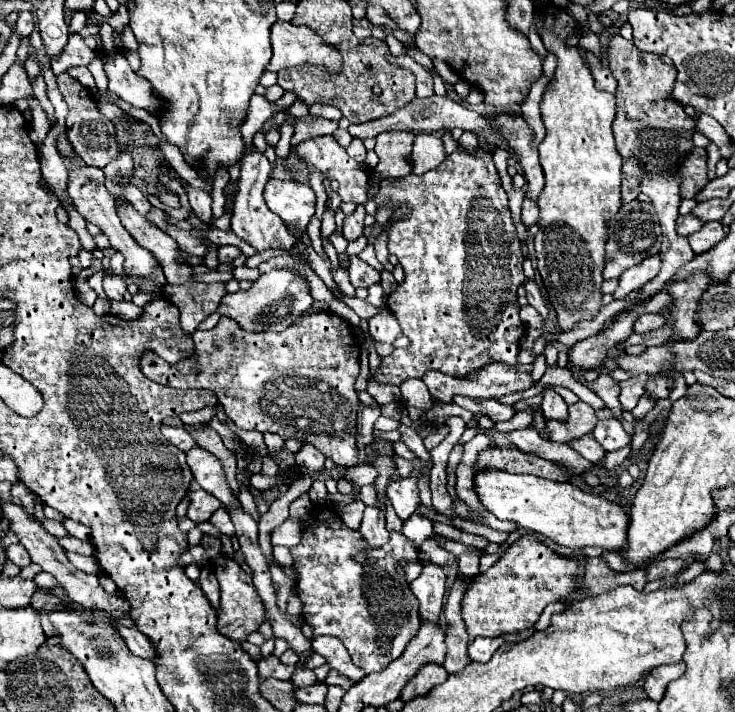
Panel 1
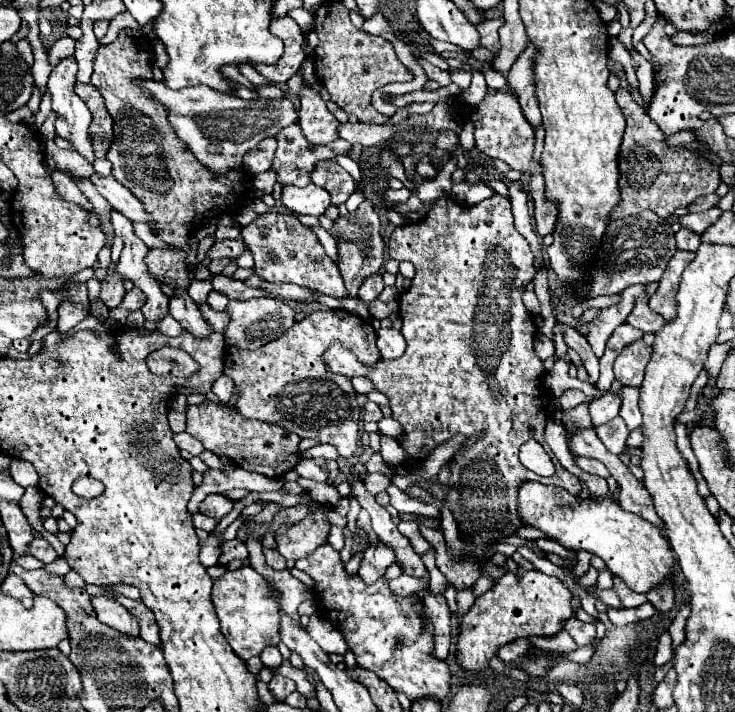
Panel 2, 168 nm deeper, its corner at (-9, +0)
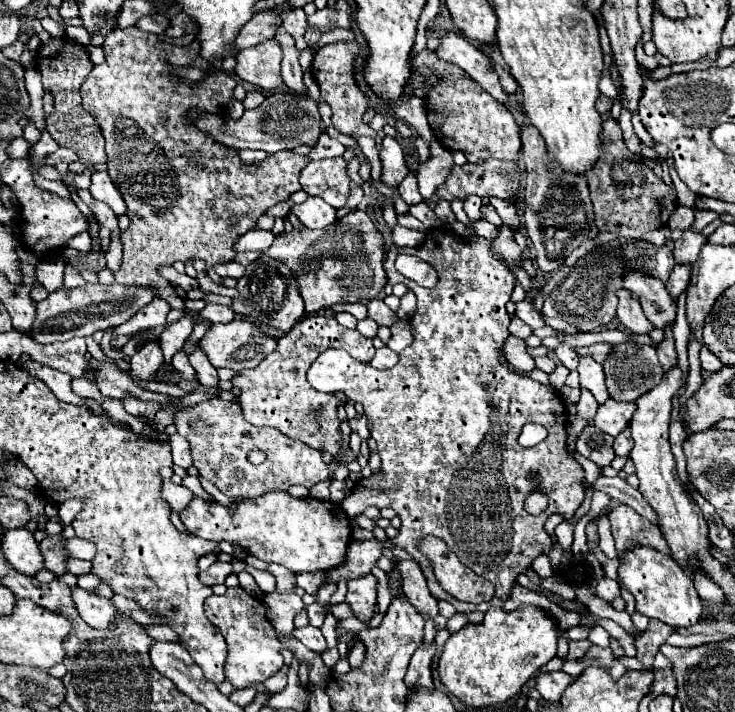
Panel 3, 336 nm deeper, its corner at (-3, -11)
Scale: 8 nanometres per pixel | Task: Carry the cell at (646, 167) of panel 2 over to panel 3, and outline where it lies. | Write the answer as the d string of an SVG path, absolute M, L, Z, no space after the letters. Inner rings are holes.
M607 119L603 123L603 131L599 135L603 143L603 151L587 171L587 183L591 185L591 199L595 207L595 223L601 233L613 233L623 237L639 239L653 229L661 229L667 225L669 215L677 205L677 197L673 195L673 187L665 181L657 179L655 173L625 147L621 127L615 119Z

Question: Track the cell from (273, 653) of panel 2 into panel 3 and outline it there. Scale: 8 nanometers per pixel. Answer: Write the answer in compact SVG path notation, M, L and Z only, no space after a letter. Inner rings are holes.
M283 671L275 673L273 677L269 677L269 679L265 681L265 687L267 687L271 693L279 693L279 691L283 691L283 689L287 687L287 675L285 675Z

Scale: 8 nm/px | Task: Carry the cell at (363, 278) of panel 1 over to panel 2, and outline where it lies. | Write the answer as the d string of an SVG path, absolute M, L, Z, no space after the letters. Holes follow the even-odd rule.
M381 274L367 276L367 280L363 280L363 284L359 288L359 298L363 302L371 302L371 300L375 300L383 292L383 288L385 288L385 284L383 284Z

